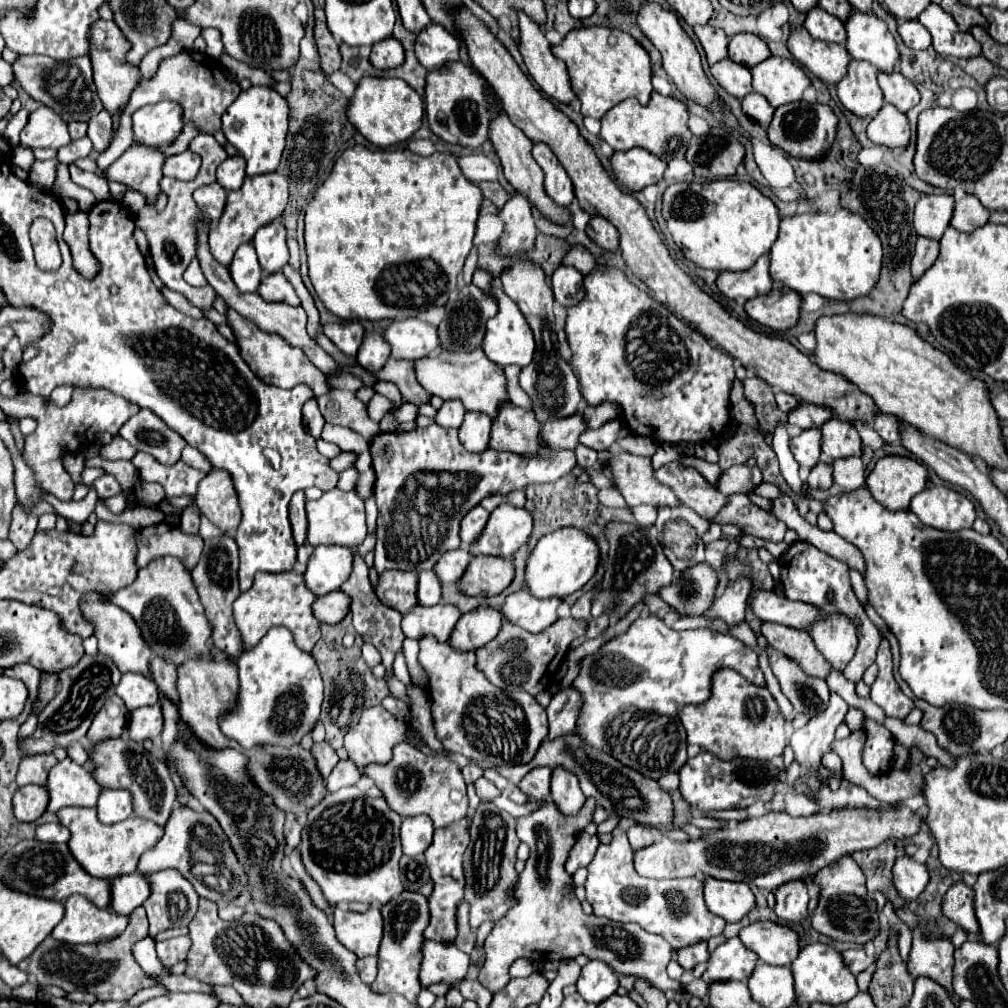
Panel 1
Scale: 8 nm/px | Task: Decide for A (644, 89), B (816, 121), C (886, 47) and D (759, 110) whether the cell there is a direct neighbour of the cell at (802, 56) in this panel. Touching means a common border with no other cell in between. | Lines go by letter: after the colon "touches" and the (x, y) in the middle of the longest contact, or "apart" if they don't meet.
A: apart
B: apart
C: touches (847, 51)
D: apart

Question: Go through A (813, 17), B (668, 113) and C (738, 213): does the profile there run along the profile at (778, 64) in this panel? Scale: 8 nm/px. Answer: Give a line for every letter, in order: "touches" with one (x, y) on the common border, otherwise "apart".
A: apart
B: apart
C: apart

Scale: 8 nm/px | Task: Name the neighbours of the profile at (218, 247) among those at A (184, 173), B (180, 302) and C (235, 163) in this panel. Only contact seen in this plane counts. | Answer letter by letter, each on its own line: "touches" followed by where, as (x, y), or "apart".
A: apart
B: apart
C: touches (239, 186)

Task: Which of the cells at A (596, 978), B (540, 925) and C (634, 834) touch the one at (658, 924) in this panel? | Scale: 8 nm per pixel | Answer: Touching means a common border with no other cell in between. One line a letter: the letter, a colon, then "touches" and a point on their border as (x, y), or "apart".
A: apart
B: touches (641, 927)
C: touches (629, 842)

